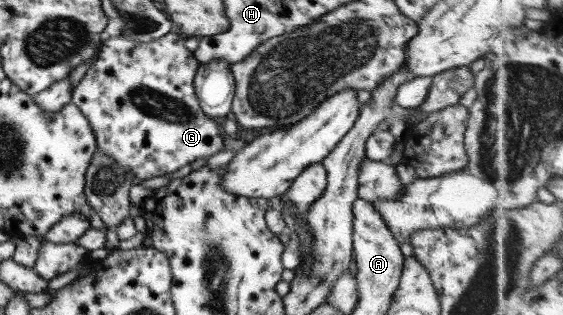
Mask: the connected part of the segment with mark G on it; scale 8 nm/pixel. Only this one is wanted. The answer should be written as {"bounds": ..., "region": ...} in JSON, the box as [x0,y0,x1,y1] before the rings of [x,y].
{"bounds":[71,34,224,179],"region":[[[166,34],[153,42],[134,43],[124,36],[104,39],[94,64],[73,88],[71,103],[84,114],[94,131],[96,151],[104,151],[118,166],[134,172],[141,179],[170,175],[198,158],[208,158],[224,150],[224,137],[217,118],[210,119],[200,109],[194,79],[199,67],[193,52],[184,45],[187,37]]]}

